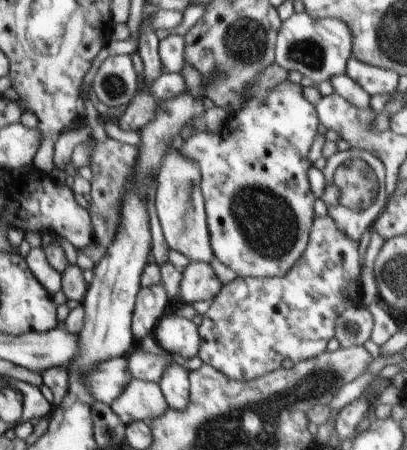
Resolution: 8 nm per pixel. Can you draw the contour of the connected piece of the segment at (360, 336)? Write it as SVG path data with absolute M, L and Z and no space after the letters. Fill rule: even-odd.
M358 305L346 310L335 326L335 338L340 347L362 347L371 338L374 318L367 307Z

